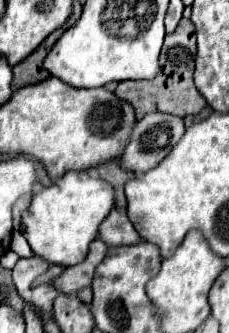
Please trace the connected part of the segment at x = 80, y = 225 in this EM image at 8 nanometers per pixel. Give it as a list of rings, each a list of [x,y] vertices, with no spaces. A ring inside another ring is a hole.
[[[66,172],[60,180],[32,196],[30,208],[22,212],[22,234],[32,252],[50,264],[74,266],[88,254],[90,242],[98,236],[102,220],[114,206],[114,190],[102,178],[90,178],[86,172]]]

